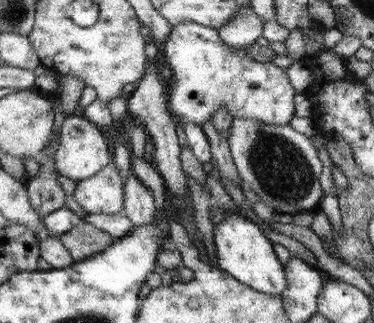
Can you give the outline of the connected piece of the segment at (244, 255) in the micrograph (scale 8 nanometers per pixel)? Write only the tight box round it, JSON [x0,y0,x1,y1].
[214,213,287,296]

